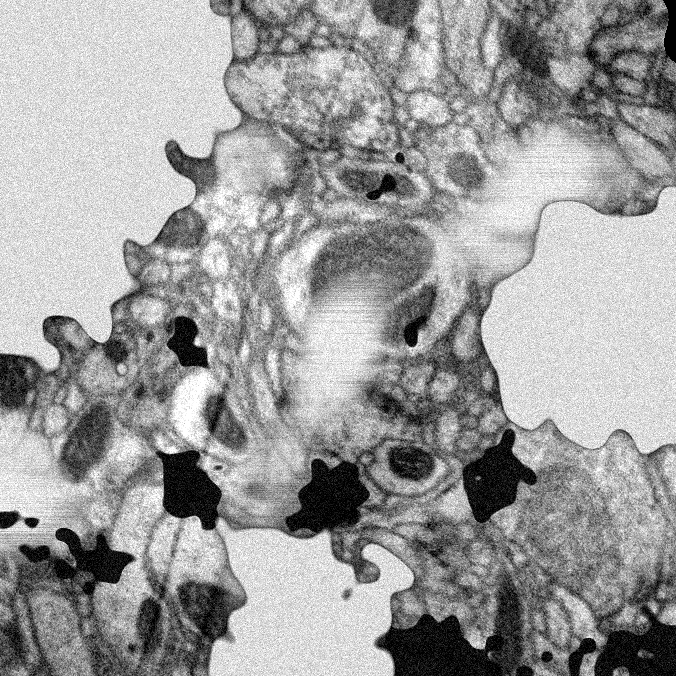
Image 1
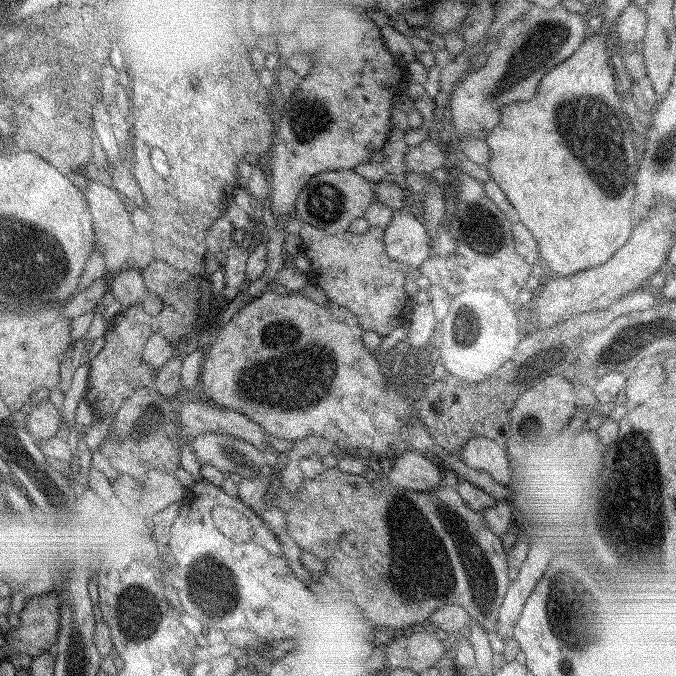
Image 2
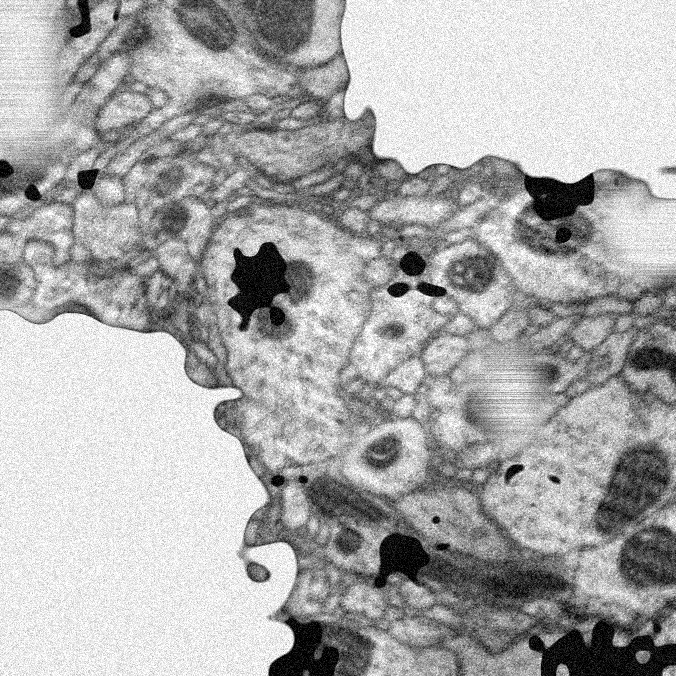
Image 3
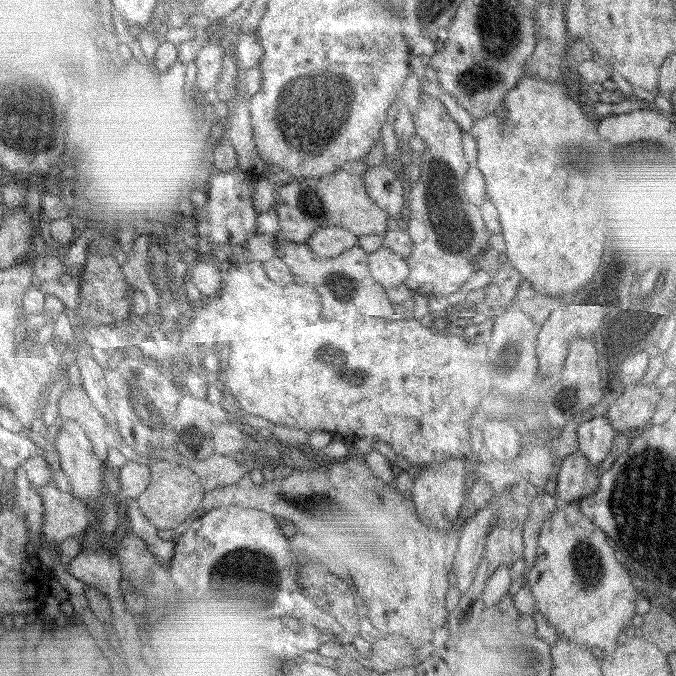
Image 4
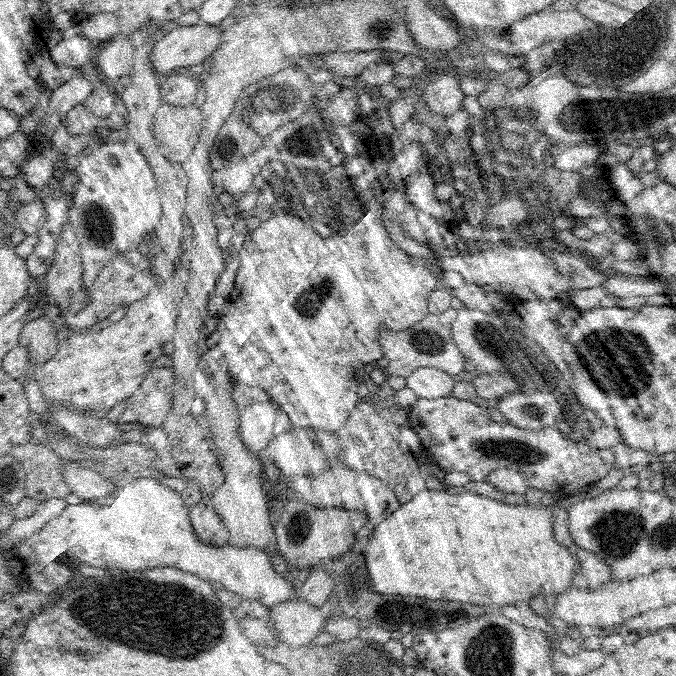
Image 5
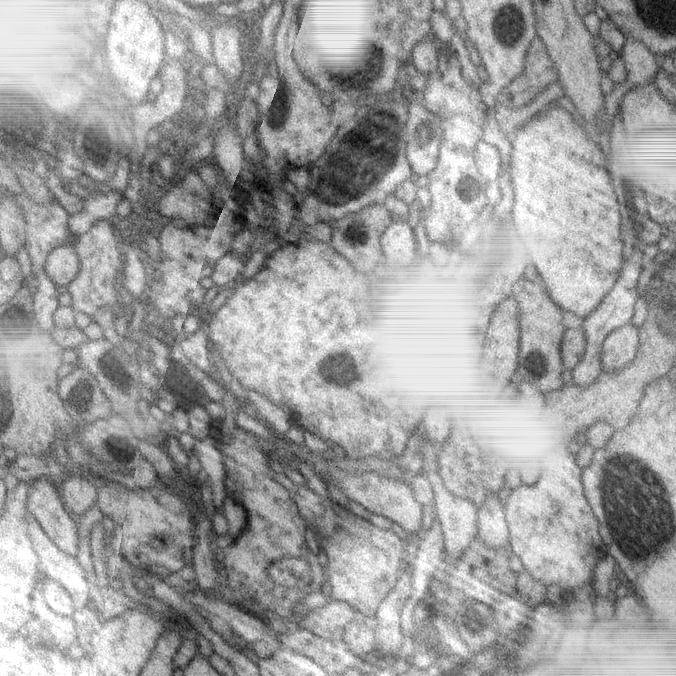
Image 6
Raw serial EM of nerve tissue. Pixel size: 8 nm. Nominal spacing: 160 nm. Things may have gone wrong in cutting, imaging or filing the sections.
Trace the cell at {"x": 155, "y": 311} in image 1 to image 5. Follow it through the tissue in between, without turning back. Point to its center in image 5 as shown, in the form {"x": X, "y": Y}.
{"x": 257, "y": 425}

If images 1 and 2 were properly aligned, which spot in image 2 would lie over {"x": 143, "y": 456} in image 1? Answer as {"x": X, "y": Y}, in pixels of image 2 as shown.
{"x": 563, "y": 326}

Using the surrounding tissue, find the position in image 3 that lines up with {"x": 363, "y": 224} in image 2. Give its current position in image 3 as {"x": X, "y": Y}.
{"x": 453, "y": 310}

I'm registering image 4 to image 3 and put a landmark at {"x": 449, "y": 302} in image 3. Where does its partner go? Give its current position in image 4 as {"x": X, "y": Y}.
{"x": 332, "y": 243}

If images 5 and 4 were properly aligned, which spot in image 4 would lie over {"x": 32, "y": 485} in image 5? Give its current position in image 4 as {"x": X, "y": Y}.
{"x": 513, "y": 618}

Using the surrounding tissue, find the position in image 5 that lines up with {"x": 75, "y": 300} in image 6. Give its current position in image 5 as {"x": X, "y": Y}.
{"x": 403, "y": 87}

